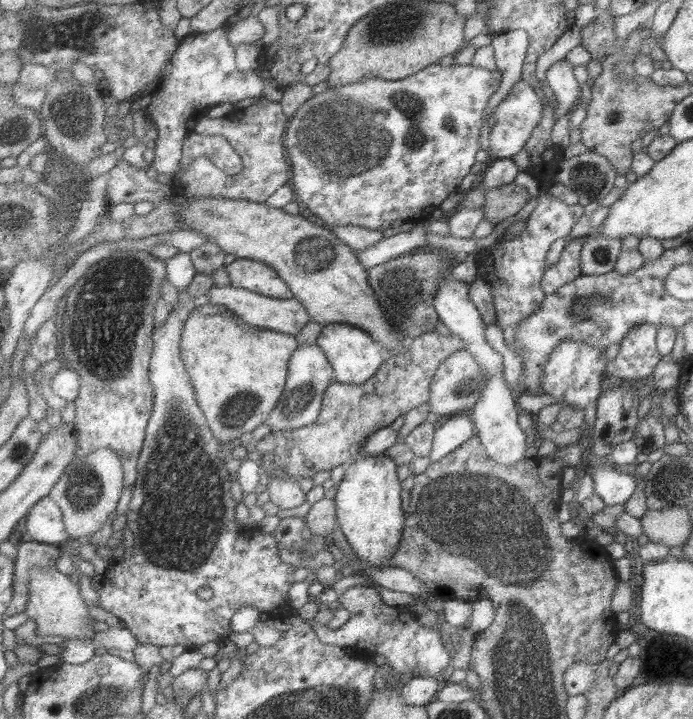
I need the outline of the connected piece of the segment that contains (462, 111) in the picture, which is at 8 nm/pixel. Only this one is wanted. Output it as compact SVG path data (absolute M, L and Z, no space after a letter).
M437 63L403 80L369 78L313 95L290 119L286 134L293 168L290 182L297 198L327 226L361 225L386 231L395 220L428 220L449 194L459 191L463 178L475 166L485 108L502 80L499 70Z

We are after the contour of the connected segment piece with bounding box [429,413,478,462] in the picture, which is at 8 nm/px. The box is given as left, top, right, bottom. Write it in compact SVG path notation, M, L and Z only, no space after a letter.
M470 413L456 414L440 425L434 437L434 448L430 455L431 462L437 462L452 454L473 436L478 435Z

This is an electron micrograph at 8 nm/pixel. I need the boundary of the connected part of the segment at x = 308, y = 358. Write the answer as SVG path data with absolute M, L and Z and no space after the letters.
M317 340L314 344L301 344L291 356L286 391L283 392L278 407L271 412L265 424L269 426L271 432L295 430L316 424L324 408L327 390L335 381L334 365Z

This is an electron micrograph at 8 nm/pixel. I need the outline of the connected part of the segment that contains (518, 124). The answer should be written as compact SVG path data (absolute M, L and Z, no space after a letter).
M523 78L517 81L505 100L495 108L495 114L491 117L489 152L497 159L513 158L515 154L519 154L526 148L527 141L539 126L539 116L542 116L545 106L546 103L537 86L531 85Z

